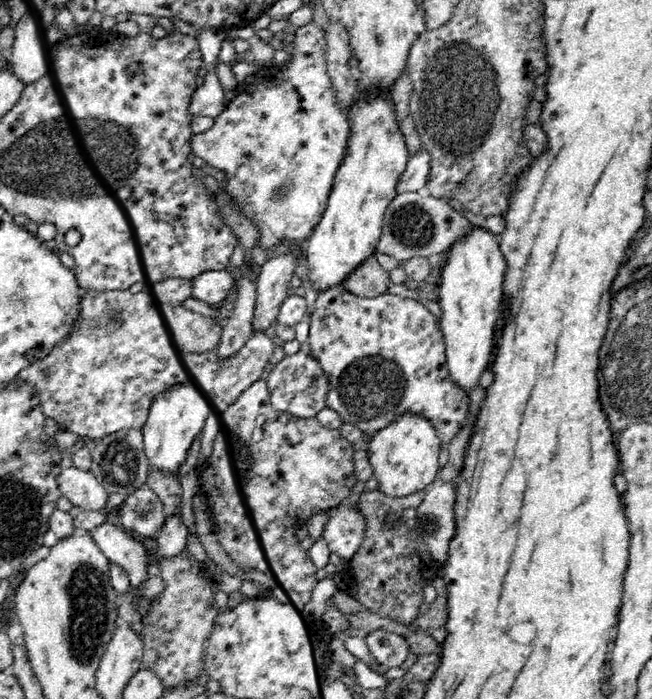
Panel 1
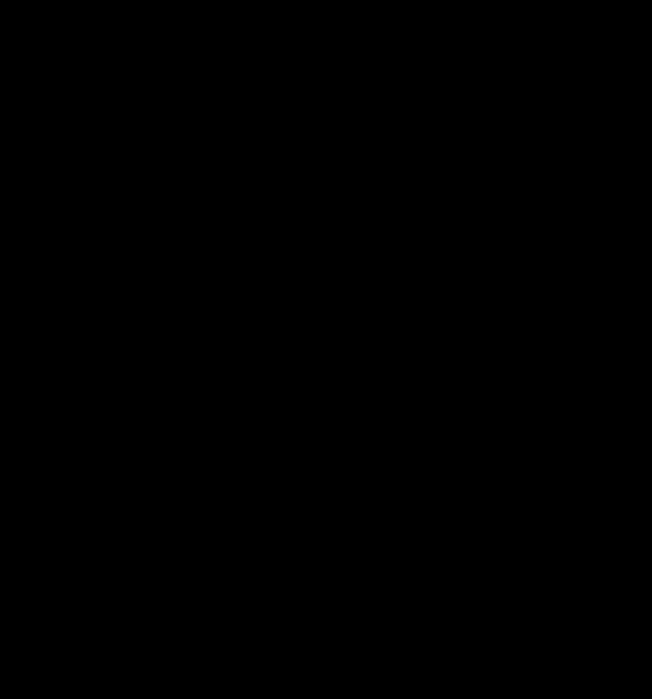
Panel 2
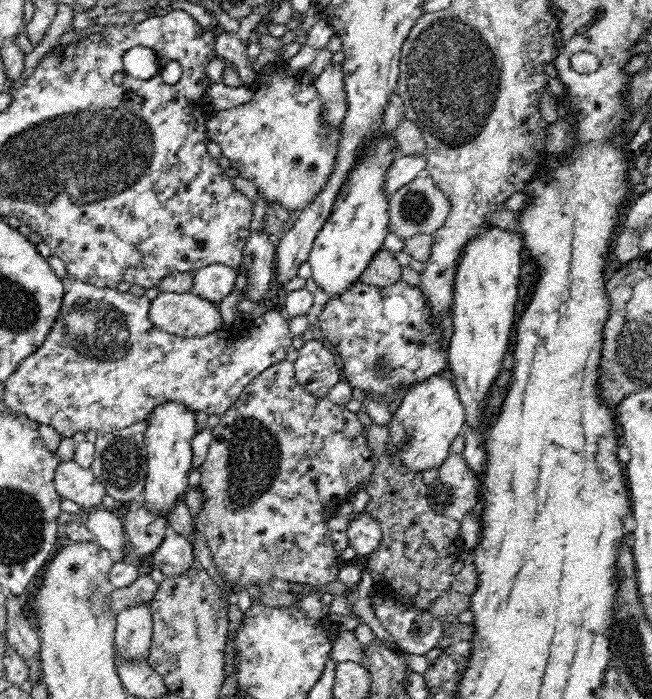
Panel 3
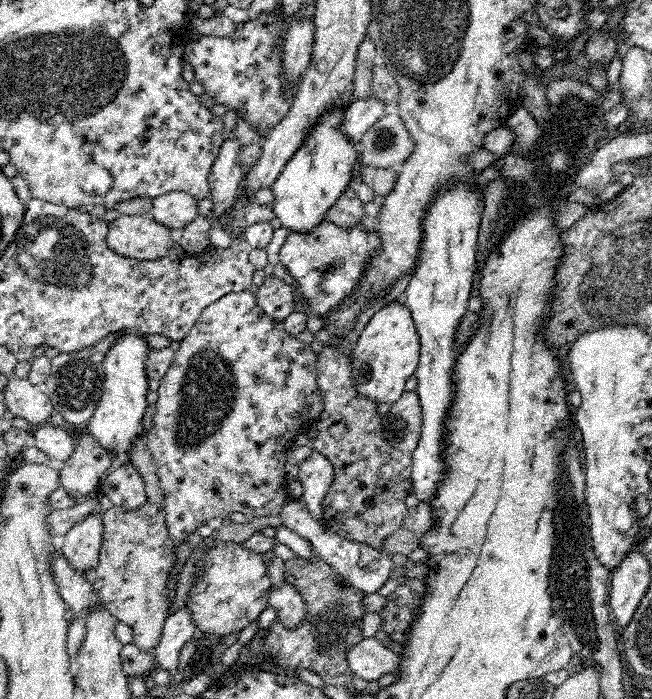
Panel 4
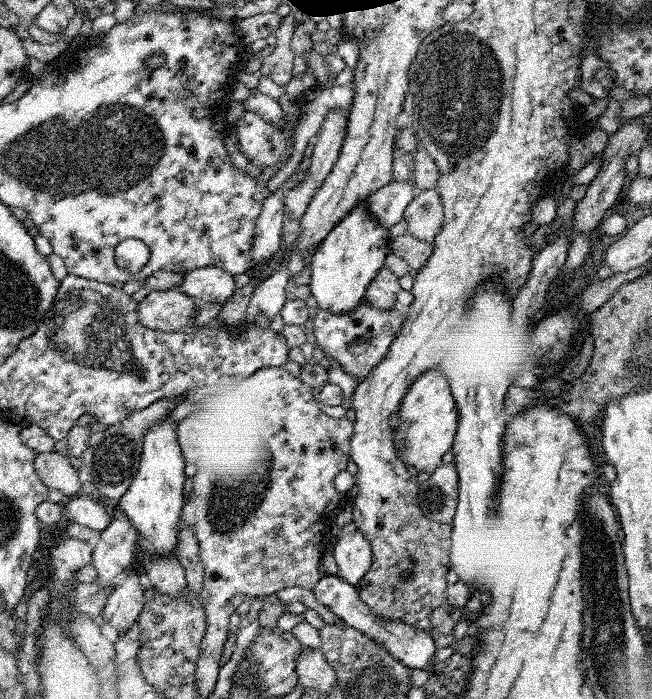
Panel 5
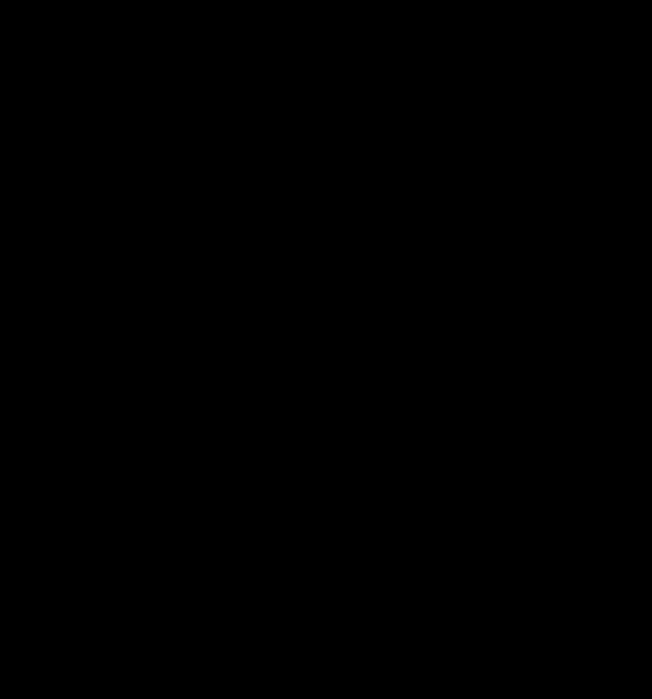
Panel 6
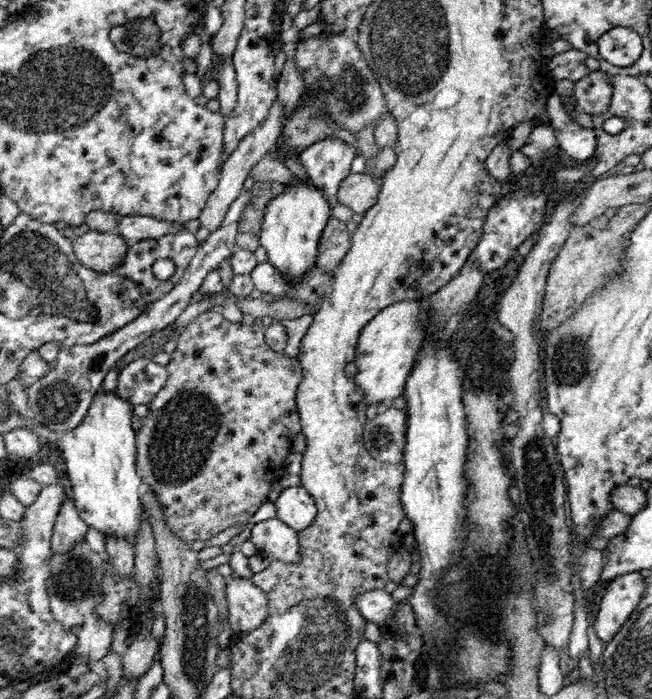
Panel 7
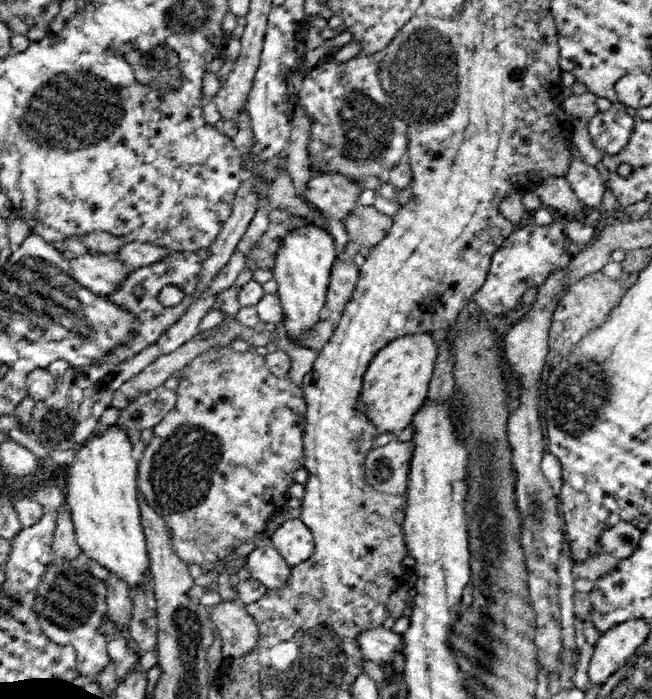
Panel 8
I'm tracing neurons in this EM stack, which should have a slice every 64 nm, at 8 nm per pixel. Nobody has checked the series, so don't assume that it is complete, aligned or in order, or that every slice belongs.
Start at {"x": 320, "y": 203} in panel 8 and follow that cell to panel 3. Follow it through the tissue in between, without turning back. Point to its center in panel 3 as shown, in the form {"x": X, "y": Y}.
{"x": 406, "y": 169}

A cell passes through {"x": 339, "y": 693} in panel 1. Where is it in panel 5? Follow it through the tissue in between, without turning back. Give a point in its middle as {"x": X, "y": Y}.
{"x": 313, "y": 672}

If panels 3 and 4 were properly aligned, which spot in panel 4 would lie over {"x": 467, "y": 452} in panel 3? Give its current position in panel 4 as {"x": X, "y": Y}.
{"x": 422, "y": 390}

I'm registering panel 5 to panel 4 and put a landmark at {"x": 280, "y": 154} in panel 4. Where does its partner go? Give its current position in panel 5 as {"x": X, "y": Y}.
{"x": 316, "y": 229}

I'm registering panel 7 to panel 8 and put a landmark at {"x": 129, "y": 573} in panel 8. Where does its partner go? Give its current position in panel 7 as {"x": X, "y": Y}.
{"x": 133, "y": 547}

